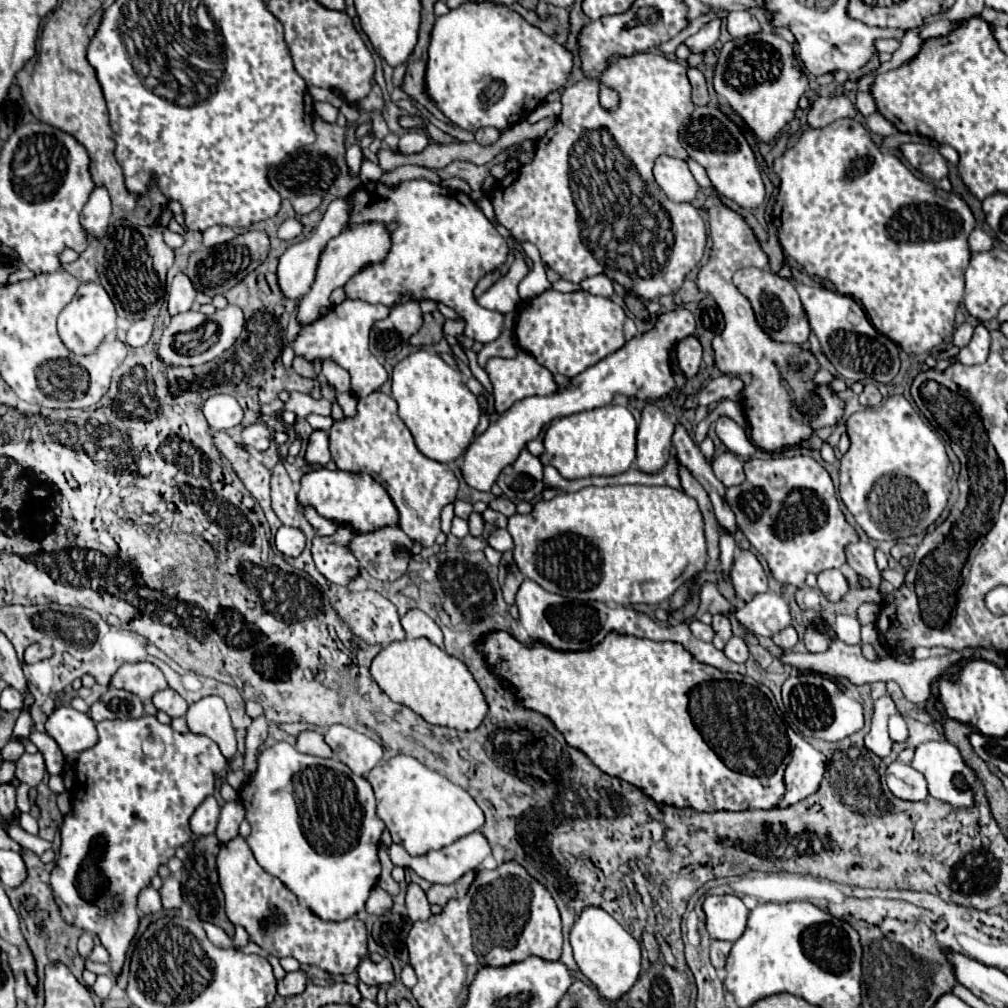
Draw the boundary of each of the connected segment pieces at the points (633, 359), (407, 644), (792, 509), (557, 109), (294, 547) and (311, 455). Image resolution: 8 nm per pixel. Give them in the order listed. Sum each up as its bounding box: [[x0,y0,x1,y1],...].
[[461,307,695,491],[371,637,487,731],[725,455,859,587],[527,101,562,123],[275,525,305,557],[305,431,331,465]]

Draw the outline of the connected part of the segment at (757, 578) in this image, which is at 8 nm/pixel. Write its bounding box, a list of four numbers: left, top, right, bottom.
[731,551,767,601]

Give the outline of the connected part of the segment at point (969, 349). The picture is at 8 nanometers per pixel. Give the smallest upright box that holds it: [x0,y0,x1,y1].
[957,325,989,365]

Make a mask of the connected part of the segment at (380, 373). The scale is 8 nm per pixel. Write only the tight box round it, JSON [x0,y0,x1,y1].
[295,299,389,399]

